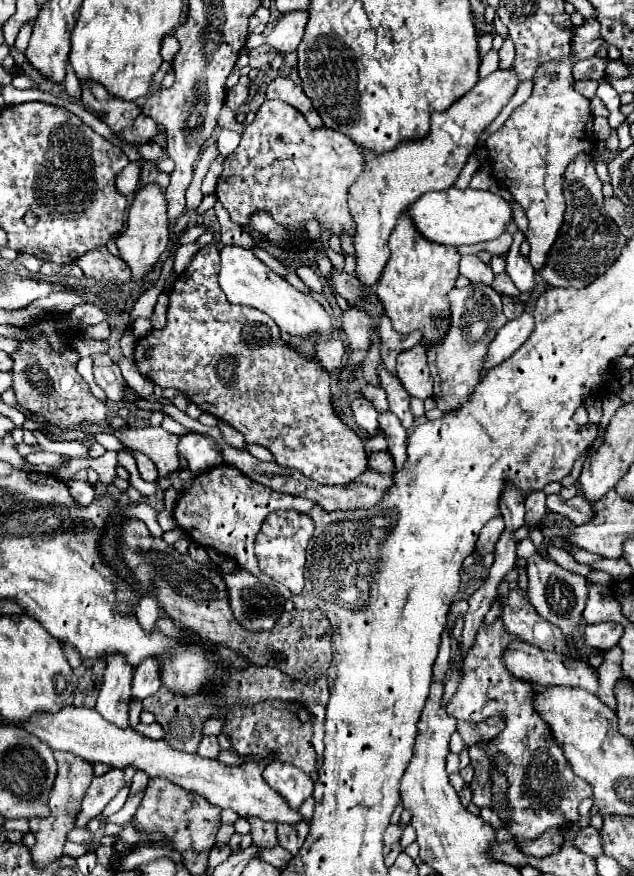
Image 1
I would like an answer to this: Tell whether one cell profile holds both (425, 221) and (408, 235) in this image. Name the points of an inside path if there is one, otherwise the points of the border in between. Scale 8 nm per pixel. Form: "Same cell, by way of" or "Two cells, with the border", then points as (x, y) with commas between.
Two cells, with the border (407, 211), (413, 218), (416, 228), (428, 240), (438, 244), (445, 244), (446, 246), (457, 247)

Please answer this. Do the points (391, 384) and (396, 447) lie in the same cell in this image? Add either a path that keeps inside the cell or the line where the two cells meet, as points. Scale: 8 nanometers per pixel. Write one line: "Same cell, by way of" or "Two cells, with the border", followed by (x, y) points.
Two cells, with the border (389, 411), (398, 417), (398, 420), (400, 421), (400, 424), (404, 427), (404, 430), (410, 432)

